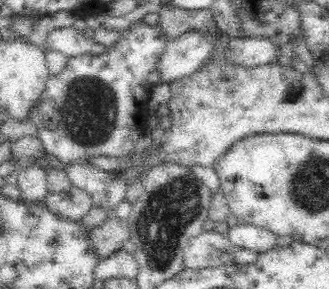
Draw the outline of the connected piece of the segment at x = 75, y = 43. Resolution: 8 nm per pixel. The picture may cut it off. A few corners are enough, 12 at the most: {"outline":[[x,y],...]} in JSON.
{"outline":[[55,28],[48,34],[49,50],[67,57],[109,48],[85,38],[81,28]]}

